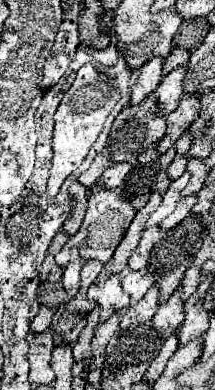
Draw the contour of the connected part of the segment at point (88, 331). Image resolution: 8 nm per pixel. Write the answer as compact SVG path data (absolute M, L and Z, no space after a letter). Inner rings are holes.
M88 324L88 326L80 332L80 338L78 338L76 346L72 348L72 350L74 350L76 362L80 362L80 360L90 360L90 358L92 358L92 336L94 336L94 326L96 326L96 324Z

